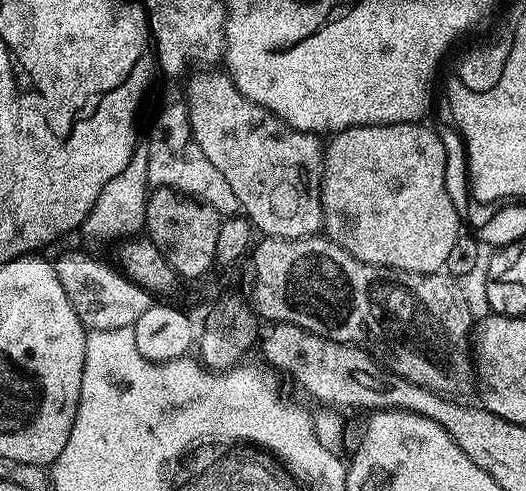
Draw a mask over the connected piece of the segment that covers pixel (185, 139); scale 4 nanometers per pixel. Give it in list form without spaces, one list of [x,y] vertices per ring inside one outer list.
[[[182,101],[167,106],[155,118],[151,126],[151,135],[145,138],[145,145],[149,148],[149,176],[148,183],[155,188],[177,190],[188,198],[196,199],[204,206],[212,206],[220,216],[235,216],[241,207],[233,188],[225,181],[225,176],[205,160],[205,152],[197,144],[191,134],[191,121],[186,105]]]

